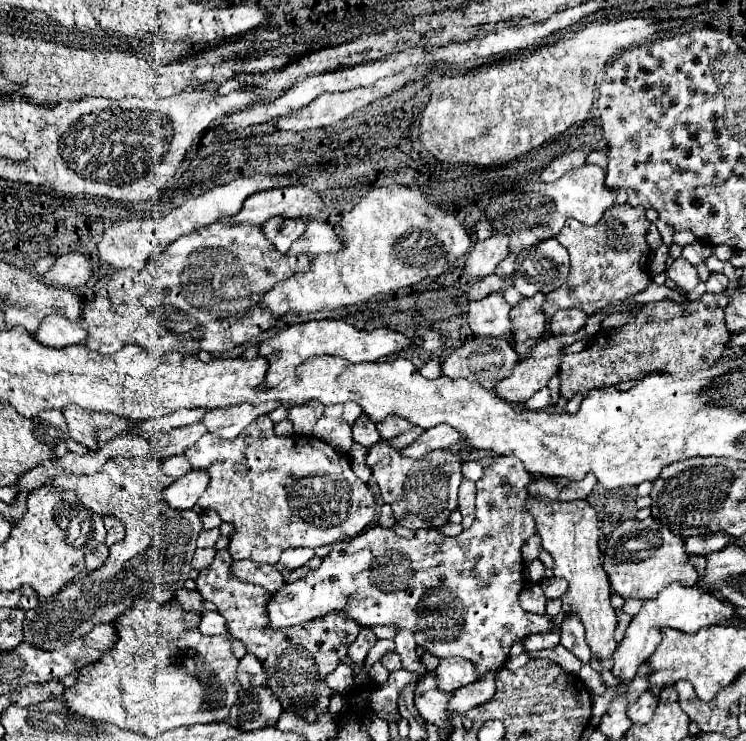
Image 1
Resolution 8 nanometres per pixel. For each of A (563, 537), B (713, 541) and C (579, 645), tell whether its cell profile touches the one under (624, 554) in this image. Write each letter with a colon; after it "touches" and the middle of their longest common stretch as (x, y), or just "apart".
A: touches (605, 571)
B: touches (684, 547)
C: apart

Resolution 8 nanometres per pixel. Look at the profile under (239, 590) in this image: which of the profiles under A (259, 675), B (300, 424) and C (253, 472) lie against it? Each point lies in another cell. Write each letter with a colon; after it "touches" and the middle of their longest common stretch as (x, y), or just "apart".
A: touches (260, 662)
B: apart
C: touches (230, 555)

